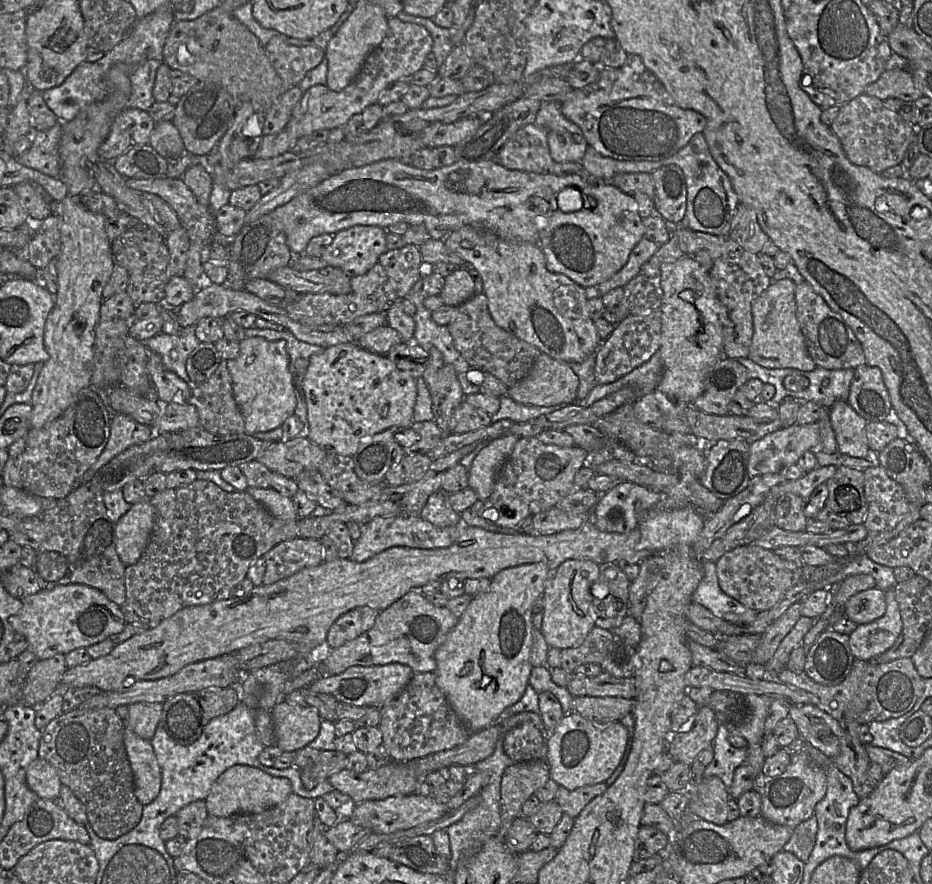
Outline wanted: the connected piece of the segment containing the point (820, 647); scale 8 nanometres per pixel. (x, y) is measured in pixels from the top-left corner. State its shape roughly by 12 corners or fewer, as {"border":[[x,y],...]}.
{"border":[[824,630],[807,652],[804,672],[837,685],[855,657],[849,635]]}

